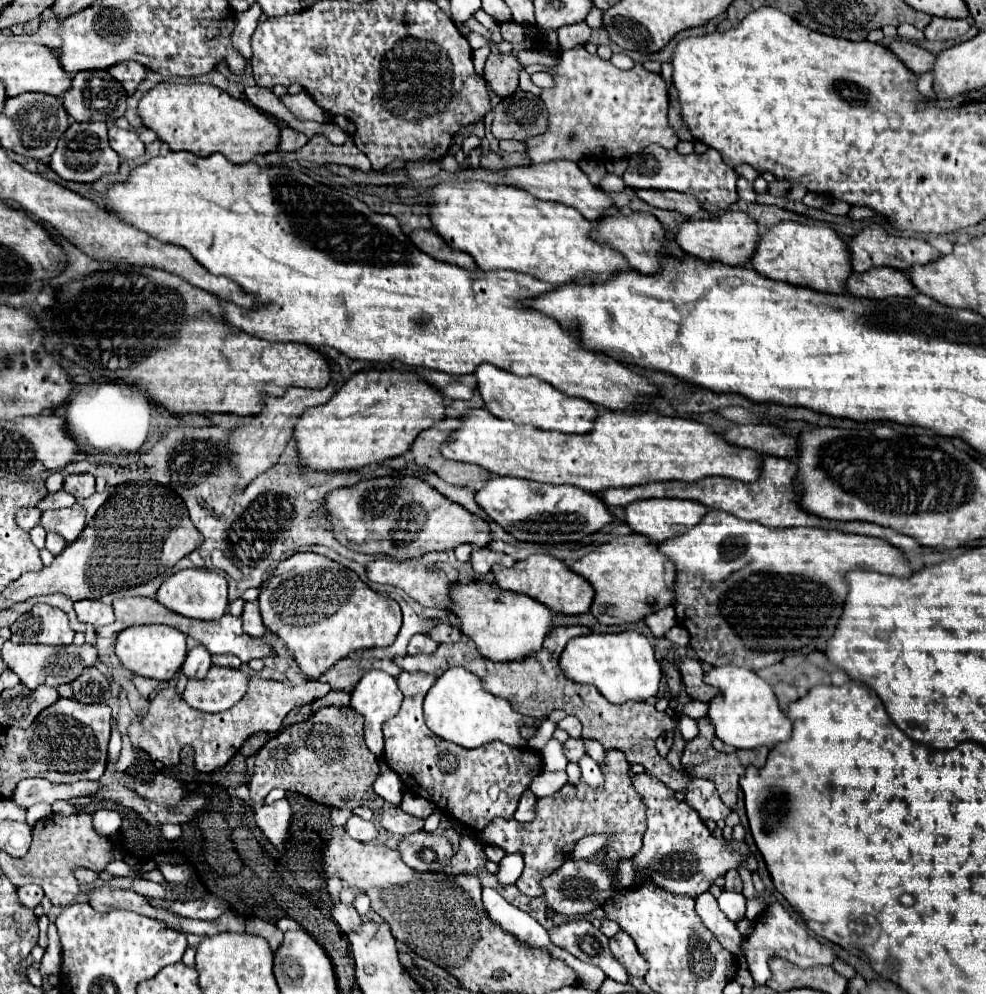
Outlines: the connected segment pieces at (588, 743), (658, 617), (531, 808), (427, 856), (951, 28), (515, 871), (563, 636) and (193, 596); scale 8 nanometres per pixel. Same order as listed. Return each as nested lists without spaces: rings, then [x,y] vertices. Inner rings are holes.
[[[583,739],[587,755],[594,759],[598,764],[601,764],[605,757],[606,752],[604,747],[598,742],[593,740]]]
[[[669,605],[657,613],[651,613],[645,617],[645,623],[649,625],[651,633],[657,637],[657,639],[663,639],[665,633],[675,625],[675,609]]]
[[[525,789],[523,797],[521,797],[521,801],[519,801],[515,819],[517,819],[517,821],[531,821],[531,819],[535,817],[535,801],[537,801],[537,797],[531,793],[531,789]]]
[[[427,831],[405,835],[399,843],[399,853],[403,861],[415,871],[439,873],[447,865],[451,865],[451,859],[453,859],[451,843],[439,843],[439,841],[445,841],[445,839],[435,837],[433,833],[427,833]]]
[[[933,17],[933,21],[925,27],[925,37],[931,41],[945,41],[963,35],[969,29],[967,19],[943,19]]]
[[[509,853],[499,863],[497,879],[499,879],[501,885],[511,885],[519,879],[521,871],[523,871],[523,855],[521,853]]]
[[[557,627],[557,629],[553,629],[551,631],[551,635],[545,639],[545,649],[549,649],[549,651],[553,651],[553,655],[561,655],[561,651],[565,649],[565,645],[571,641],[571,639],[575,639],[575,637],[579,637],[579,635],[585,635],[585,633],[589,633],[591,629],[589,627]]]
[[[183,569],[173,573],[165,579],[165,583],[159,587],[155,599],[169,607],[171,611],[177,611],[179,615],[191,617],[191,619],[221,619],[221,615],[227,613],[227,579],[219,575],[217,571],[209,569]]]

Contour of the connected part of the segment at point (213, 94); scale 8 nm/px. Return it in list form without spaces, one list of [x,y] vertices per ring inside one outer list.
[[[157,83],[141,97],[137,111],[145,127],[153,129],[171,151],[191,151],[201,157],[219,151],[231,163],[247,163],[255,155],[275,151],[279,143],[279,127],[273,117],[207,83]]]

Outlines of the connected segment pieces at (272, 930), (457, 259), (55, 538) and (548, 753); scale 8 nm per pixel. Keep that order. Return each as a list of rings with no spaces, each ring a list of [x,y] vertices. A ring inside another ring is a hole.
[[[249,919],[247,921],[247,933],[251,935],[259,935],[263,939],[267,939],[267,943],[271,945],[271,949],[275,951],[281,941],[283,941],[283,933],[269,921],[263,921],[263,919]]]
[[[415,229],[415,231],[409,235],[409,239],[415,243],[415,247],[419,247],[421,251],[425,251],[425,253],[431,255],[433,259],[459,265],[459,267],[463,267],[463,269],[467,269],[467,271],[477,271],[475,261],[473,261],[467,253],[451,249],[437,233],[433,233],[433,231],[429,231],[429,229]]]
[[[47,533],[47,543],[45,543],[45,547],[47,547],[53,555],[59,555],[59,553],[67,547],[67,543],[65,543],[65,539],[63,539],[61,535],[57,535],[57,533]]]
[[[551,737],[549,743],[543,747],[541,757],[543,757],[545,771],[565,771],[567,763],[569,763],[567,757],[563,755],[563,745],[555,737]]]

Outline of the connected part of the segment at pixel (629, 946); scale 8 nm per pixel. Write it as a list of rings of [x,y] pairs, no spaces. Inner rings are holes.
[[[619,931],[615,937],[609,939],[609,947],[611,947],[611,953],[615,955],[615,959],[627,969],[629,975],[643,977],[647,973],[647,963],[639,955],[637,945],[629,933]]]

